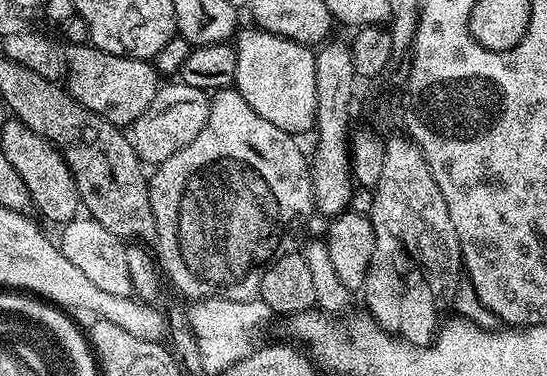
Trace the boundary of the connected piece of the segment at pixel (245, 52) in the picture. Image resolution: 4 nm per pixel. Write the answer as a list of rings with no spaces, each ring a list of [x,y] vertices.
[[[248,25],[248,28],[243,31],[244,28],[234,39],[237,57],[235,90],[239,91],[242,97],[246,97],[246,105],[250,105],[250,109],[254,109],[258,117],[266,117],[266,121],[278,125],[278,129],[289,133],[311,132],[316,121],[316,94],[314,93],[316,51],[307,43],[295,43],[286,37],[261,31],[255,25]]]

